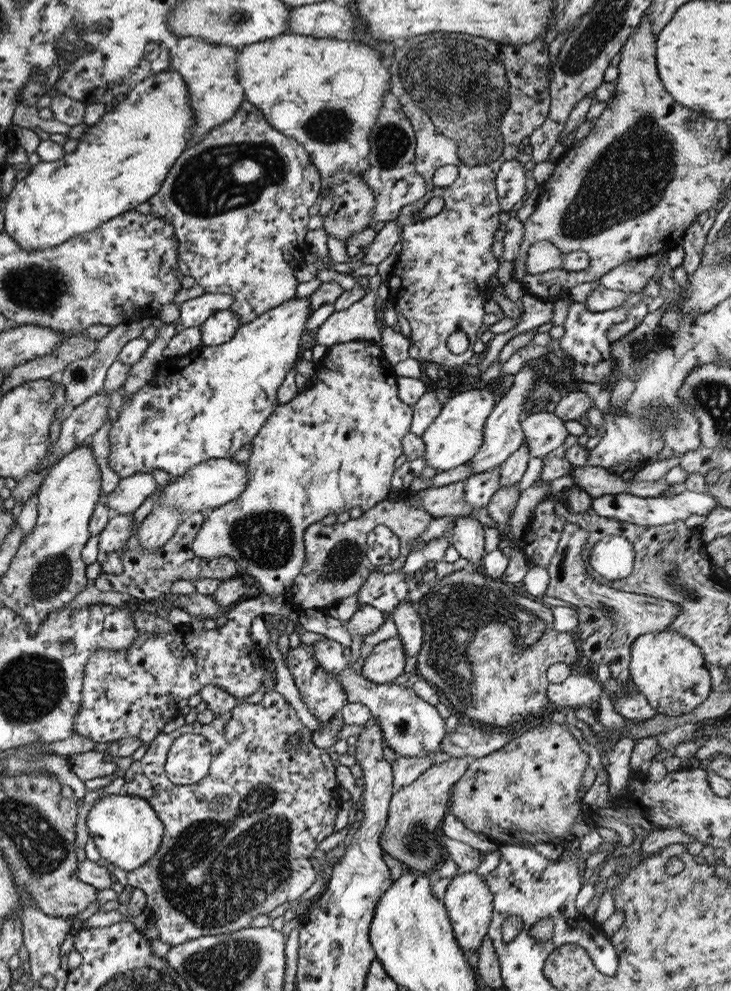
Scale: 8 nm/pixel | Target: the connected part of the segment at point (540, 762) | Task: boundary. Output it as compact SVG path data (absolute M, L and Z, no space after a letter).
M569 719L564 723L548 723L538 720L516 735L506 746L483 757L472 759L468 770L454 785L451 793L450 813L460 820L466 829L479 832L497 846L535 846L540 843L564 842L566 832L573 830L577 818L584 812L580 795L584 770L590 754L584 752L580 742L572 735Z

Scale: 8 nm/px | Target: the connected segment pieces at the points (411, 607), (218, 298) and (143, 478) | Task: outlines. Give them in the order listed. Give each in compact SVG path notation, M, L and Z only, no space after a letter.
M403 601L391 614L398 628L398 638L406 649L407 658L417 656L422 648L422 622L416 603Z
M204 293L192 299L181 298L178 302L181 327L200 327L215 312L228 310L233 302L231 294L222 293Z
M135 472L122 478L114 492L101 494L99 503L105 502L115 514L130 515L152 496L157 486L152 473Z

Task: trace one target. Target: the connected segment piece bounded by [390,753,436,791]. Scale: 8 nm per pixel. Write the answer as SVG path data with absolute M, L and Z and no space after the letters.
M435 754L418 755L415 757L396 756L390 762L393 773L395 790L400 790L409 784L412 784L423 772L426 772L435 764Z

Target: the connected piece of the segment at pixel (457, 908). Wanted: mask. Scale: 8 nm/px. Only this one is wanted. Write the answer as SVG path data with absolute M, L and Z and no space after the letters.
M476 870L454 875L448 883L442 901L450 917L450 922L452 922L456 940L470 957L475 957L478 954L481 942L489 931L493 917L493 900L494 895L484 876L477 874Z

